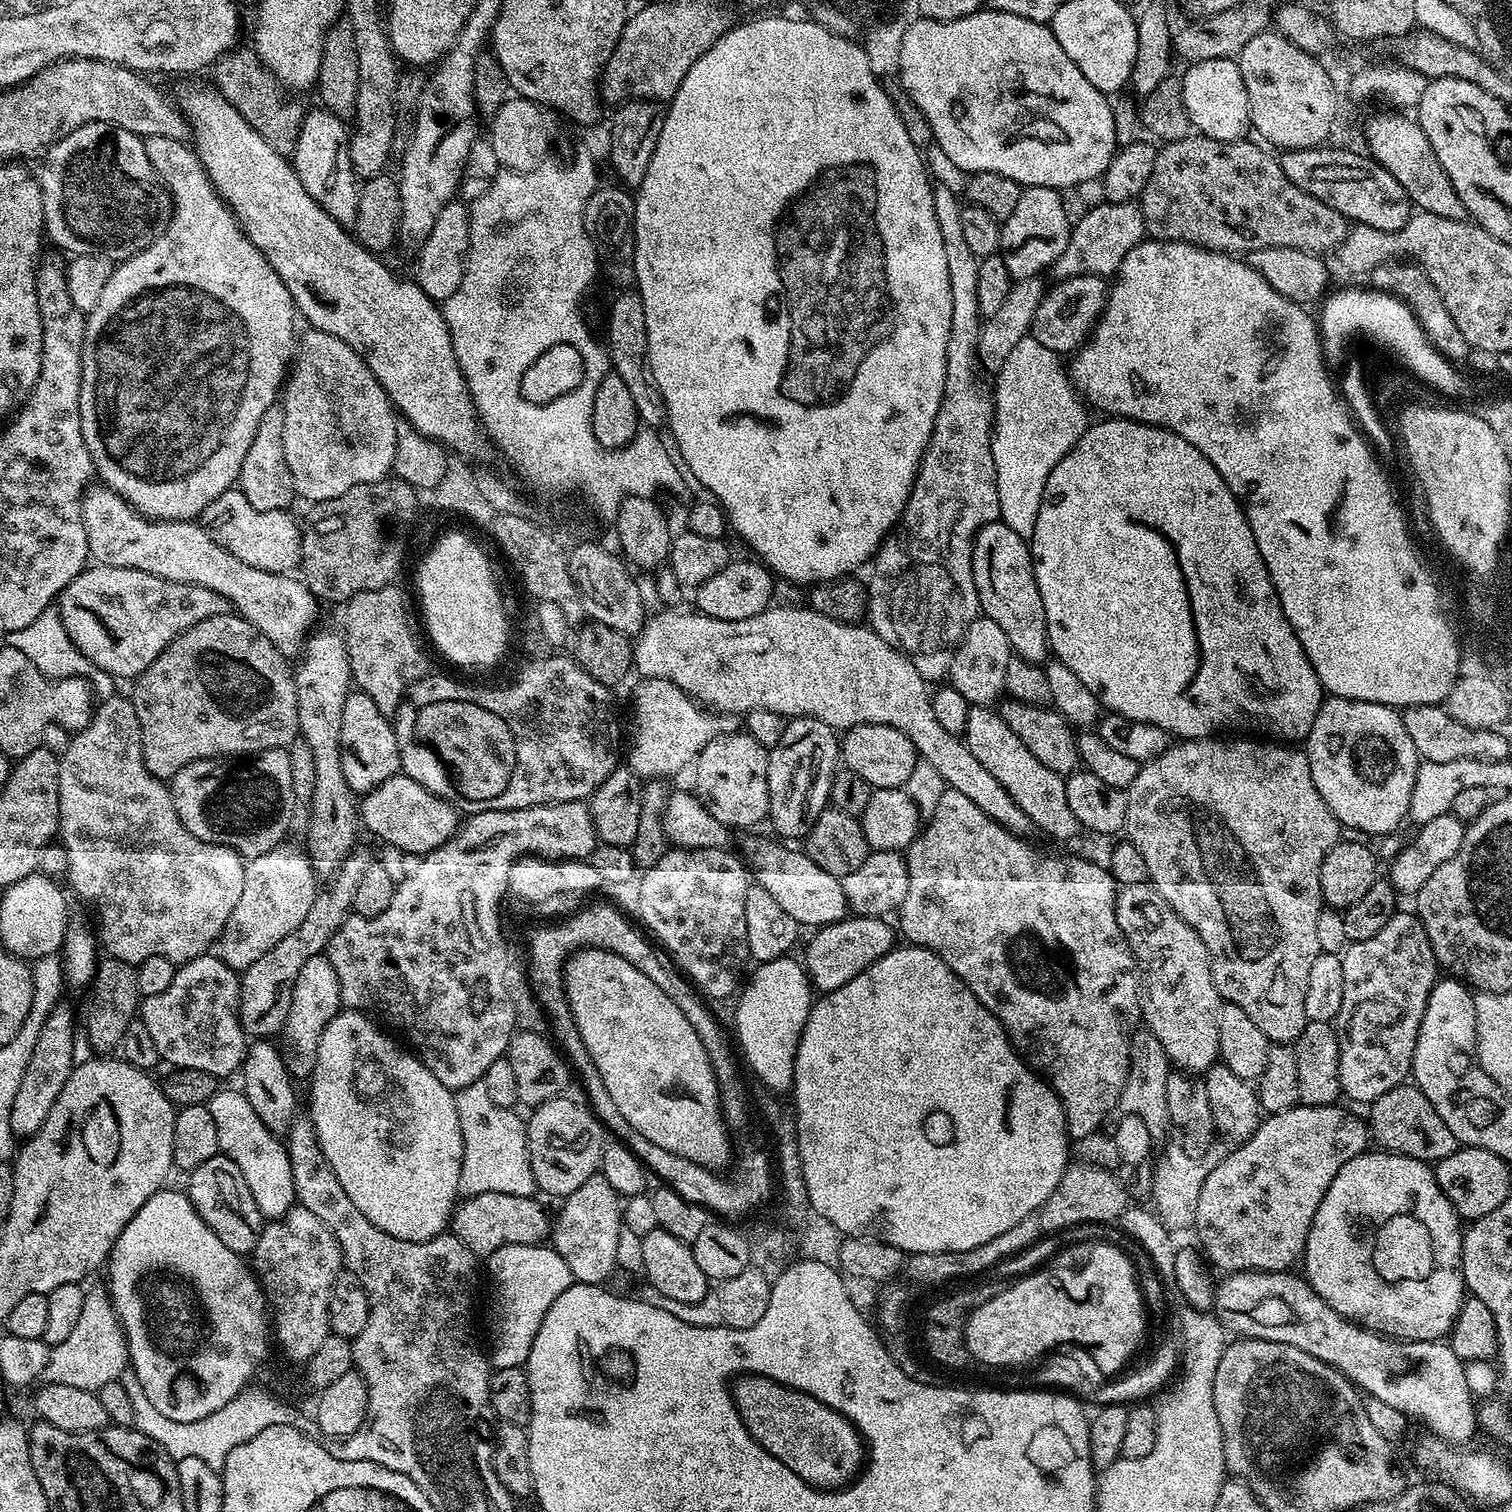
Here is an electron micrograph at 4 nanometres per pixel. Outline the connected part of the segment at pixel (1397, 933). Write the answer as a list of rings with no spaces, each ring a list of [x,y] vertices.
[[[1397,911],[1396,915],[1374,934],[1374,938],[1353,940],[1340,956],[1342,970],[1342,1002],[1334,1021],[1338,1038],[1338,1078],[1340,1091],[1345,1097],[1357,1100],[1363,1106],[1382,1098],[1386,1090],[1394,1090],[1409,1079],[1414,1058],[1414,1046],[1418,1042],[1418,1030],[1422,1026],[1422,1014],[1426,1014],[1426,1002],[1430,990],[1434,990],[1442,969],[1436,963],[1434,946],[1426,938],[1426,930],[1415,911]]]

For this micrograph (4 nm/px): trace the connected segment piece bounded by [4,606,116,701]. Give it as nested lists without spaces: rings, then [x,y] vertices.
[[[57,607],[47,608],[28,626],[22,630],[12,631],[5,635],[5,645],[14,648],[30,658],[39,672],[50,680],[64,680],[66,677],[83,676],[91,677],[90,683],[93,687],[93,695],[99,700],[108,700],[116,694],[115,677],[106,674],[105,671],[94,670],[92,664],[82,653],[80,653],[70,640],[65,626],[62,625],[59,609]]]

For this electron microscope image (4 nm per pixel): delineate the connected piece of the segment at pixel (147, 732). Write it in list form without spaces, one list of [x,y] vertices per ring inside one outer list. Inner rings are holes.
[[[238,614],[206,618],[202,622],[190,626],[190,630],[186,630],[181,636],[174,638],[174,642],[170,642],[170,646],[166,646],[166,650],[162,650],[162,654],[158,654],[158,658],[154,658],[154,662],[150,662],[148,669],[136,677],[134,681],[136,689],[130,692],[130,699],[138,714],[138,722],[142,730],[142,750],[144,751],[146,770],[150,770],[150,774],[154,774],[160,780],[168,782],[178,774],[178,770],[182,770],[190,762],[244,758],[249,754],[265,752],[271,748],[287,749],[288,745],[300,734],[296,678],[290,664],[288,668],[288,664],[289,661],[274,646],[274,642],[270,642],[270,638],[266,638],[266,634],[262,634],[262,630],[258,630],[258,626],[246,622]]]

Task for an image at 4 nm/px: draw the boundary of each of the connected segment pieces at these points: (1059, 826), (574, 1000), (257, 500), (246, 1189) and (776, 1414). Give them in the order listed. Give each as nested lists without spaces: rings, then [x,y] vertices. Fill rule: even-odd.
[[[988,706],[969,707],[966,726],[962,739],[967,744],[970,754],[1002,782],[1006,794],[1026,810],[1026,816],[1035,829],[1041,828],[1048,836],[1056,840],[1072,840],[1082,832],[1078,818],[1070,810],[1070,802],[1066,802],[1065,777],[1059,776],[1054,770],[1042,766],[1026,746],[1022,746],[1018,734],[1006,726],[1006,722],[1000,717],[999,711]]]
[[[581,948],[579,952],[568,957],[568,963],[564,965],[564,995],[568,1002],[568,1010],[578,1026],[580,1041],[584,1043],[586,1050],[590,1050],[590,1058],[594,1062],[594,1066],[598,1068],[602,1083],[606,1086],[607,1093],[610,1094],[611,1101],[617,1106],[618,1112],[622,1114],[623,1118],[626,1118],[626,1122],[630,1122],[631,1126],[634,1126],[634,1130],[638,1130],[639,1134],[642,1134],[642,1138],[648,1138],[650,1142],[654,1142],[654,1146],[662,1146],[662,1150],[670,1150],[670,1154],[678,1154],[682,1158],[693,1160],[713,1170],[726,1163],[732,1156],[732,1140],[730,1138],[732,1136],[721,1115],[715,1074],[708,1061],[706,1050],[702,1046],[702,1038],[698,1038],[698,1034],[694,1030],[694,1026],[690,1026],[686,1014],[682,1014],[682,1010],[678,1010],[678,1006],[674,1006],[674,998],[666,998],[663,990],[658,990],[658,986],[654,986],[654,982],[650,982],[650,978],[646,978],[646,974],[642,974],[642,970],[630,966],[630,962],[626,962],[626,958],[601,948]]]
[[[283,403],[271,404],[262,414],[258,422],[258,430],[254,434],[254,442],[250,442],[250,450],[246,450],[246,462],[240,467],[238,487],[246,494],[246,502],[254,506],[254,510],[278,510],[283,512],[291,509],[292,500],[297,499],[294,478],[290,474],[290,466],[286,466],[286,458],[282,448],[282,434],[286,431],[286,414]]]
[[[217,1154],[210,1162],[202,1162],[194,1171],[187,1173],[186,1191],[194,1210],[222,1238],[222,1243],[229,1250],[241,1254],[251,1254],[263,1230],[266,1218],[258,1210],[258,1202],[254,1202],[254,1194],[250,1194],[250,1186],[246,1186],[246,1178],[242,1178],[242,1170],[230,1158]]]
[[[765,1376],[739,1377],[731,1385],[732,1401],[736,1404],[738,1414],[746,1426],[746,1430],[767,1452],[782,1466],[790,1466],[798,1478],[802,1478],[812,1487],[821,1490],[839,1490],[852,1483],[866,1464],[866,1445],[864,1437],[854,1425],[848,1421],[835,1406],[823,1404],[811,1391],[789,1388],[778,1380]]]

